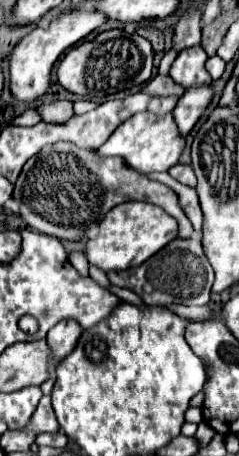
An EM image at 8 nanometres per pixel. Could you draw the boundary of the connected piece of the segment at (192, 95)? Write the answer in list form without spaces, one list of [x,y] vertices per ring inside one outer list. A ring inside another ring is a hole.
[[[200,85],[200,87],[186,89],[186,93],[180,97],[176,109],[172,111],[180,133],[184,133],[184,135],[190,133],[190,129],[198,123],[198,119],[204,115],[208,105],[212,103],[212,97],[214,97],[212,85]]]

